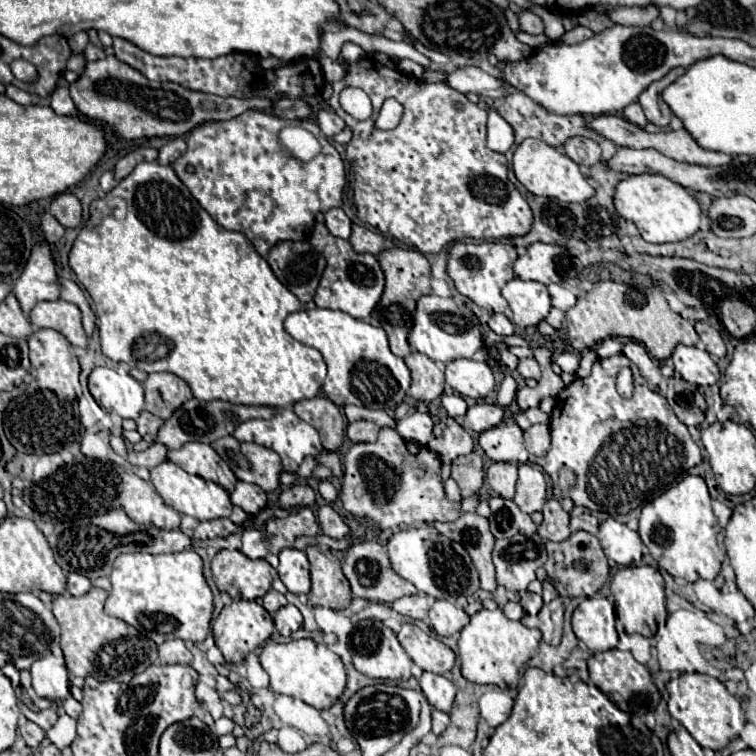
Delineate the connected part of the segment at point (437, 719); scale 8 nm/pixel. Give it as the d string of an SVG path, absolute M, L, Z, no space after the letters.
M435 709L435 711L433 711L433 733L435 733L435 735L443 733L447 725L449 725L449 715Z

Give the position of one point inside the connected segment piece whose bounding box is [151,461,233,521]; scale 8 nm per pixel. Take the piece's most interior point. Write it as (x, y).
(190, 495)

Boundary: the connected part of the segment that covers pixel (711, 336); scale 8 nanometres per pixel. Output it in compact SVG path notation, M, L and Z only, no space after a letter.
M699 321L699 323L695 323L695 331L699 333L705 349L707 349L711 355L715 355L715 357L725 357L725 343L723 343L723 339L721 339L721 333L719 333L713 325Z

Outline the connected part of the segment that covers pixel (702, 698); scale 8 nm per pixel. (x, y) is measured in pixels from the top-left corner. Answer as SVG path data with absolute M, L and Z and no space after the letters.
M683 673L669 681L667 691L669 691L671 717L677 719L701 747L721 751L723 747L729 745L731 739L735 739L735 731L729 725L729 709L727 709L727 701L731 699L731 695L719 679L701 673Z

